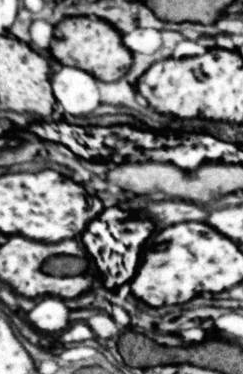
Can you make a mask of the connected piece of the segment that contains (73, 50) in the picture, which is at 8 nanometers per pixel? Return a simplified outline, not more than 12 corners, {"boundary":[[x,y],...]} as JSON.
{"boundary":[[66,17],[50,53],[100,81],[132,63],[120,33],[94,17]]}

